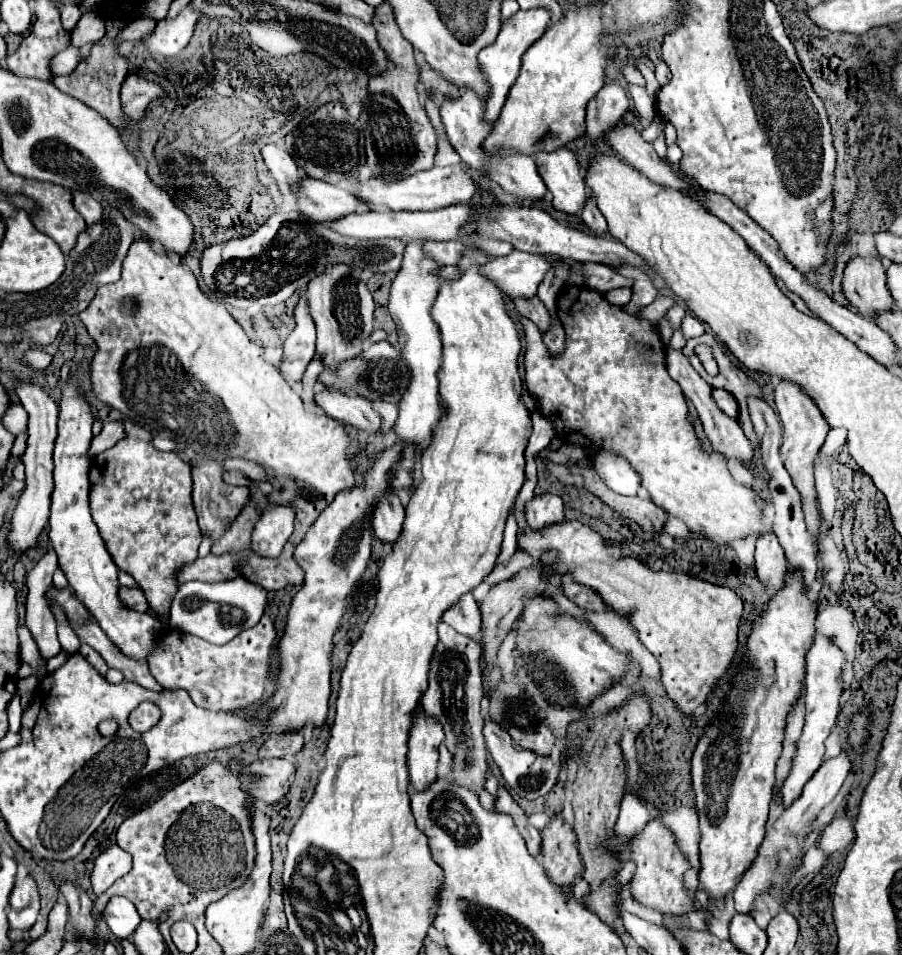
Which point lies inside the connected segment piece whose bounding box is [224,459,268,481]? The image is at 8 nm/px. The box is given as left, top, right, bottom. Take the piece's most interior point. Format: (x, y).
(251, 468)

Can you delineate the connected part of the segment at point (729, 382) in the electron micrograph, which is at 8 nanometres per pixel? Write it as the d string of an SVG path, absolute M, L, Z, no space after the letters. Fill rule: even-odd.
M704 333L702 337L696 337L696 339L688 339L686 345L684 345L684 355L690 357L690 363L692 367L700 373L700 377L710 385L710 387L720 387L720 389L726 389L730 395L736 397L738 405L740 405L740 415L738 415L738 423L744 431L744 435L748 439L756 439L756 433L754 433L754 427L752 427L752 421L750 421L750 413L748 413L748 397L758 397L758 399L766 399L764 393L762 393L762 387L748 375L744 373L738 365L734 365L728 355L724 353L724 345L710 333ZM698 343L706 343L712 347L714 351L714 357L720 365L720 375L718 377L710 377L702 363L698 361L698 357L694 357L694 347Z

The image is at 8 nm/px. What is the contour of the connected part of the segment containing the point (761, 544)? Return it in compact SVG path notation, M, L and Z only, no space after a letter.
M774 533L764 535L762 539L756 541L754 563L756 563L756 575L764 585L774 587L776 591L784 587L786 573L788 573L788 561L782 555L782 547Z

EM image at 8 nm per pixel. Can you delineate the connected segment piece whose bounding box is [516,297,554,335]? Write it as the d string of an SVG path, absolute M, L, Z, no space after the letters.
M538 297L528 299L528 301L518 301L516 309L520 311L522 317L528 317L540 329L542 335L554 325L554 319L552 319L550 311L546 309L546 305Z

